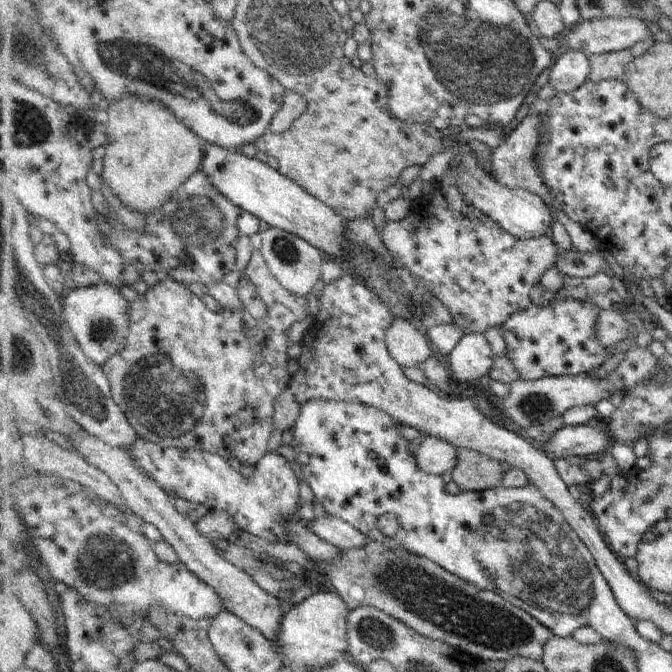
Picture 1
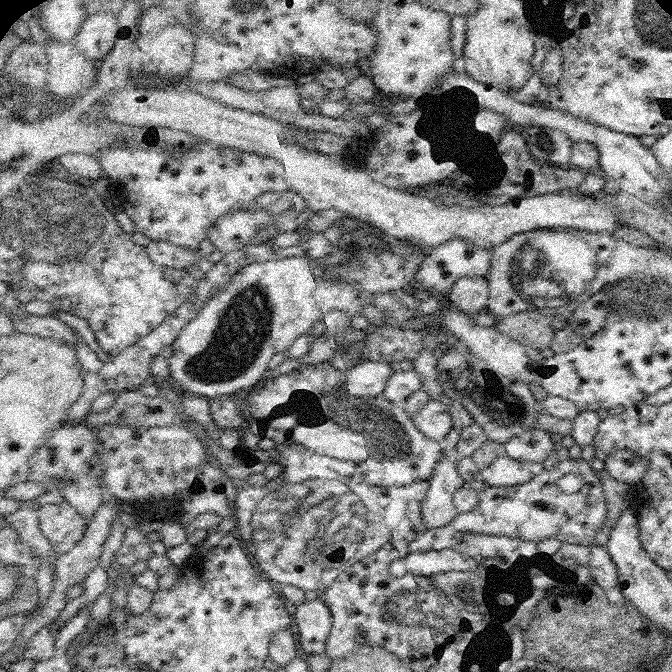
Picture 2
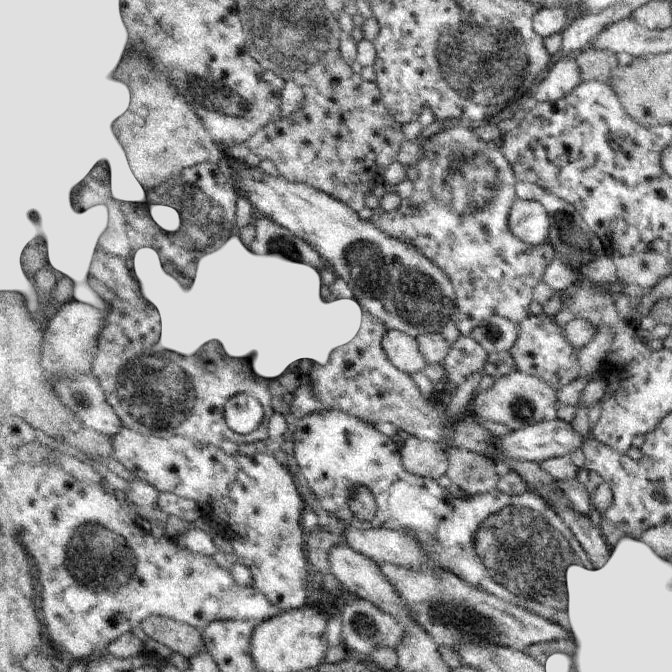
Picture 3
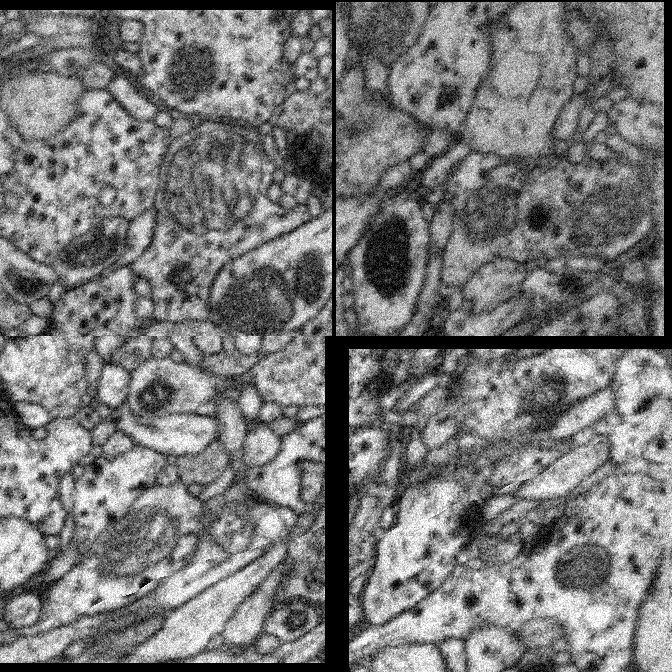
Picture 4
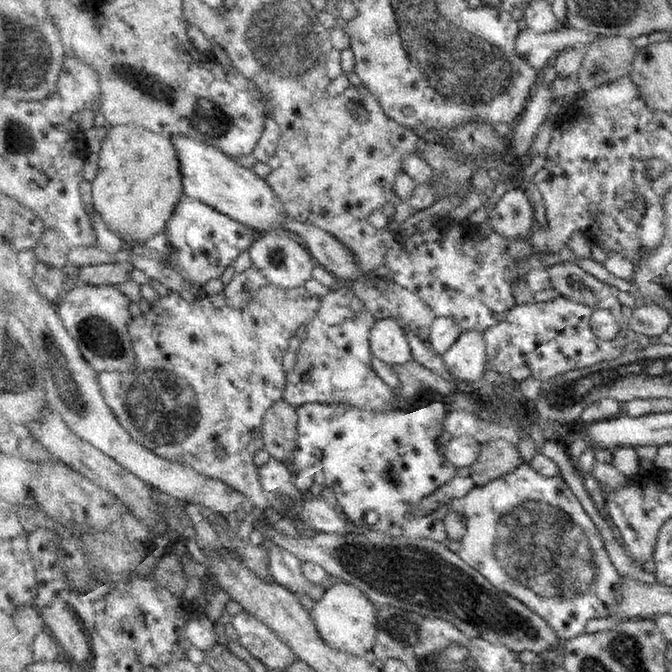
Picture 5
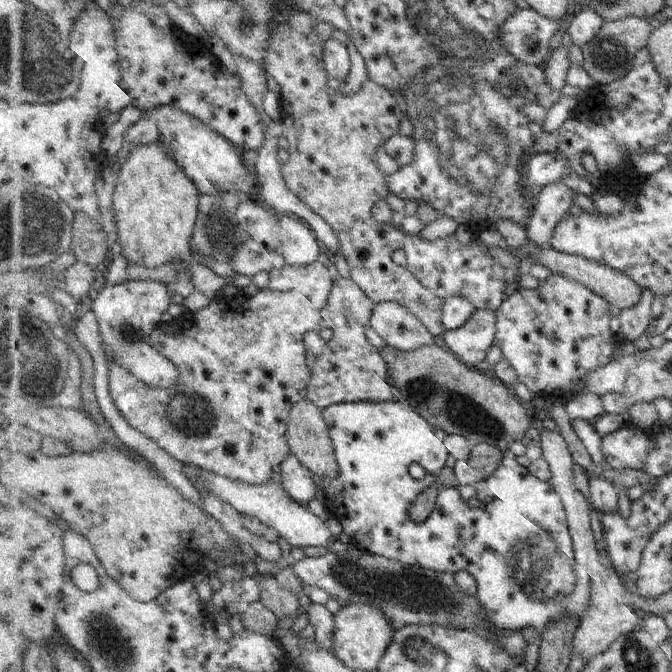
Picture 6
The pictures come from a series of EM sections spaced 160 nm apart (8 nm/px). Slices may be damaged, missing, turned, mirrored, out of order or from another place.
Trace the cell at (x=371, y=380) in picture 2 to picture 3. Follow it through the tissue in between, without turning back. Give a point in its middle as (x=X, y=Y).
(x=404, y=351)

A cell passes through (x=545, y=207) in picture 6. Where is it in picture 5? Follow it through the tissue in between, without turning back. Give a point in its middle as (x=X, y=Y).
(x=596, y=180)

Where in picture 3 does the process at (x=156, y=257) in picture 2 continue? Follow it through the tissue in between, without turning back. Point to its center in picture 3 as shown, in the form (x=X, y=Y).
(x=161, y=393)

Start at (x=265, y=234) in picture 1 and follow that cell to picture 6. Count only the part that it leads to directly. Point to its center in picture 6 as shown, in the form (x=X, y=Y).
(x=301, y=249)

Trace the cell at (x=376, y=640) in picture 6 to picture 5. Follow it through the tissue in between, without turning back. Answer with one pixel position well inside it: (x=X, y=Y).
(x=347, y=621)

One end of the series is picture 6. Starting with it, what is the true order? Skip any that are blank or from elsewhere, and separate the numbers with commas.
6, 5, 1, 3, 4, 2

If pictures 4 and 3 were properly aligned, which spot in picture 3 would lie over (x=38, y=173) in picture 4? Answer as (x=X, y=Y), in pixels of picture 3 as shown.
(x=637, y=168)

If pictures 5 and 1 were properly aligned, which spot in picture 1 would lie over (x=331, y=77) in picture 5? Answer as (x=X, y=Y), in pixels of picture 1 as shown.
(x=342, y=70)

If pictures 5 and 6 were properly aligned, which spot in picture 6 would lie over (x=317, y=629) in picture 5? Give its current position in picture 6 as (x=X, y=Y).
(x=314, y=644)

